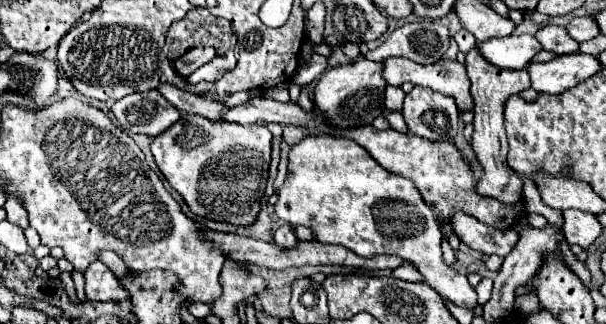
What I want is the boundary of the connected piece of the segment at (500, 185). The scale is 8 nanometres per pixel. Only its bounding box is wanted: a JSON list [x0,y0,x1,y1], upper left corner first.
[466,50,530,204]

